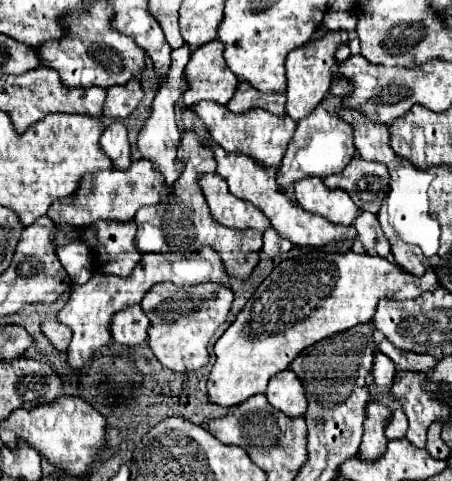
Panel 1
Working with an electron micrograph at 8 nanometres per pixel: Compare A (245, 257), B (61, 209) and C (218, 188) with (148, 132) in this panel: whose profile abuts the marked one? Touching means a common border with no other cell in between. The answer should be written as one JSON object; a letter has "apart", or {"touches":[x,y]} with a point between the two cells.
{"A":{"touches":[178,160]},"B":{"touches":[158,170]},"C":"apart"}

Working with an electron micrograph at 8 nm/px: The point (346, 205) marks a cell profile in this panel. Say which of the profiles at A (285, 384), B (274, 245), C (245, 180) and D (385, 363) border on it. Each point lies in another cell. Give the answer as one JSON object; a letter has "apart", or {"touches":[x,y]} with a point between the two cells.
{"A":"apart","B":"apart","C":{"touches":[321,216]},"D":"apart"}

